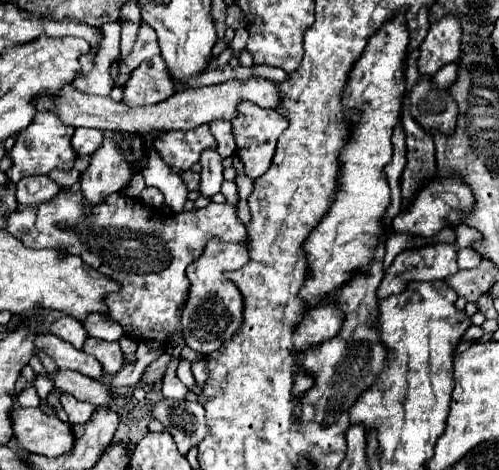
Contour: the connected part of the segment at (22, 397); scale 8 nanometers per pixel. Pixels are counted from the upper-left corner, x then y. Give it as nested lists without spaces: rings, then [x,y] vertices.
[[[30,386],[22,391],[18,395],[17,401],[21,407],[39,407],[40,405],[40,398],[34,386]]]

